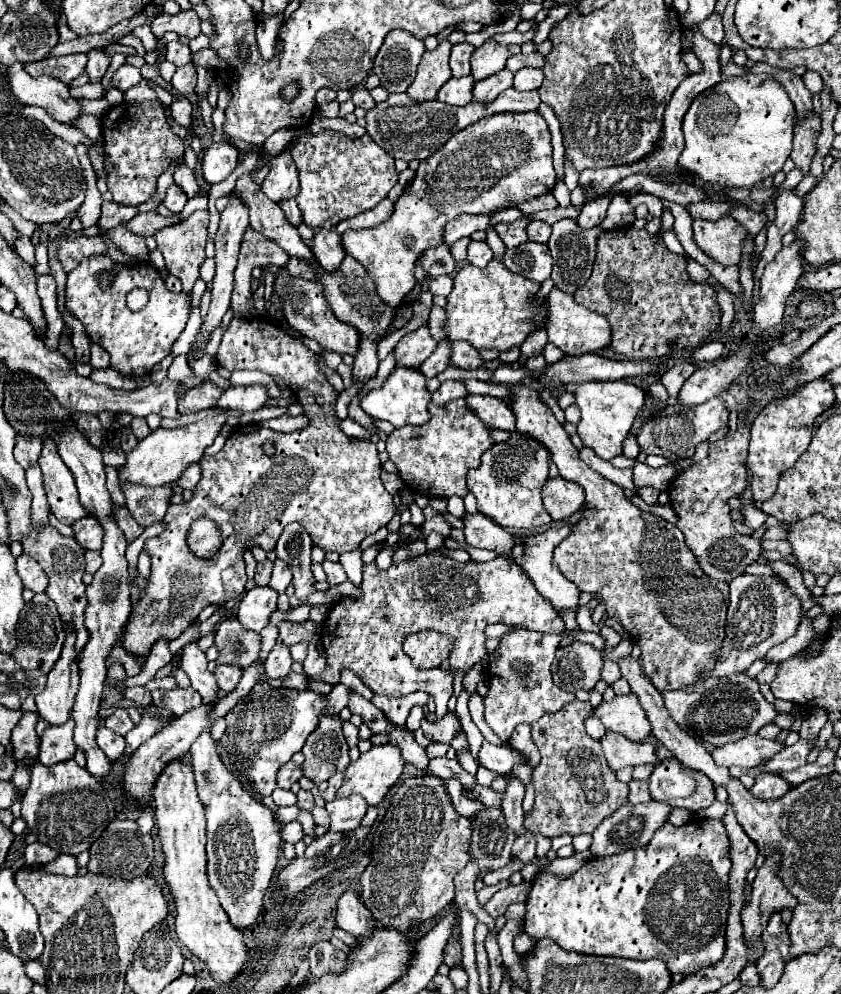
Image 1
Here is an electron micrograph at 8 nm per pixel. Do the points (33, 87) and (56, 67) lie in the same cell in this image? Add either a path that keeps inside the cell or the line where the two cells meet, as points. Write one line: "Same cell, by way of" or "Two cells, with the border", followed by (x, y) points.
Two cells, with the border (24, 65), (24, 71), (28, 72), (28, 75), (33, 78), (47, 75), (69, 85)

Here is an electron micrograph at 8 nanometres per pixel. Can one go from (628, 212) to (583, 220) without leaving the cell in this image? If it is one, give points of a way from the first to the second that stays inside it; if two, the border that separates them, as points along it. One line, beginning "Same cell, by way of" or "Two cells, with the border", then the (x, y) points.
Two cells, with the border (600, 227), (601, 222), (603, 222), (603, 220), (605, 219), (607, 210), (609, 209), (609, 204), (611, 204), (612, 202), (612, 197)

